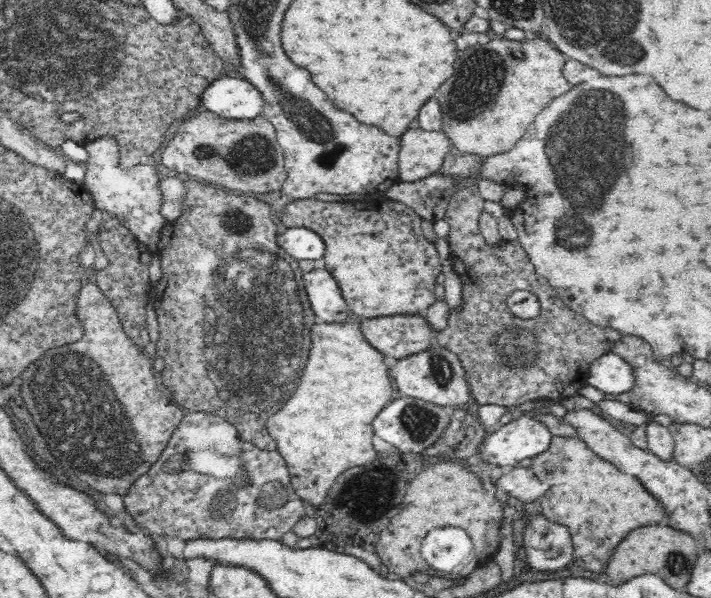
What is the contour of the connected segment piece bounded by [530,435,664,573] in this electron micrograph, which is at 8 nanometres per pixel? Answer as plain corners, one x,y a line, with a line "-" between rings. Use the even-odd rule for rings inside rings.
552,436
548,450
532,459
530,469
547,485
546,494
538,501
542,514
570,528
574,540
572,564
582,569
603,572
606,560
630,530
664,518
658,500
642,488
643,484
616,470
580,439

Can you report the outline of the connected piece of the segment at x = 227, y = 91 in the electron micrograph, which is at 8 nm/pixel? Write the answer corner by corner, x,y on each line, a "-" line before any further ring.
226,75
209,84
201,92
198,102
223,118
248,120
261,115
265,100
246,78

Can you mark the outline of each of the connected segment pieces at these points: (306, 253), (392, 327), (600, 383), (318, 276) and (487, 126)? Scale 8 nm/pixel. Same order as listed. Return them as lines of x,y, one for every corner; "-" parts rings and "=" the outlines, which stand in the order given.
290,228
278,237
278,244
292,258
318,260
325,256
325,246
318,234
306,228
=
396,315
362,320
360,330
374,348
398,360
428,349
434,334
423,315
=
611,350
590,365
587,384
604,393
619,395
632,390
634,383
632,367
=
314,268
303,273
303,282
313,314
319,322
345,322
348,318
348,306
344,304
336,279
326,268
=
538,37
522,42
492,39
485,44
465,48
457,55
454,76
444,84
444,92
436,96
443,114
443,131
451,140
453,149
462,154
482,157
508,152
529,129
535,118
554,98
568,92
572,85
564,80
563,66
567,61
559,49

